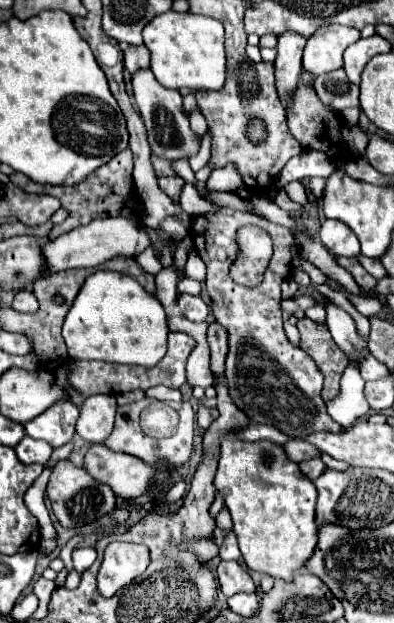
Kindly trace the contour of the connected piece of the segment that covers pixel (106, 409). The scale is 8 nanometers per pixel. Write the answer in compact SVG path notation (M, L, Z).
M109 394L89 396L81 406L77 434L91 444L103 444L113 430L115 412L117 412L115 396Z

